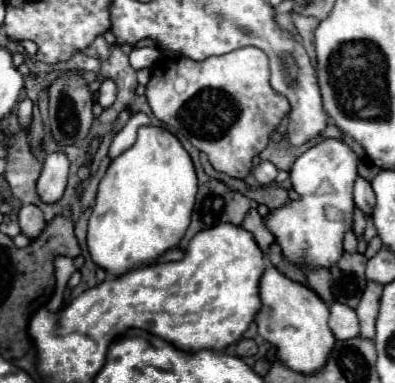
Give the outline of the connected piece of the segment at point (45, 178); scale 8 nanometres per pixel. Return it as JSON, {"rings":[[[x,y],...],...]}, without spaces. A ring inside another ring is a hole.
{"rings":[[[64,151],[50,153],[44,161],[42,175],[38,179],[38,193],[42,201],[54,203],[62,197],[64,187],[66,187],[66,177],[68,177],[68,157]]]}

